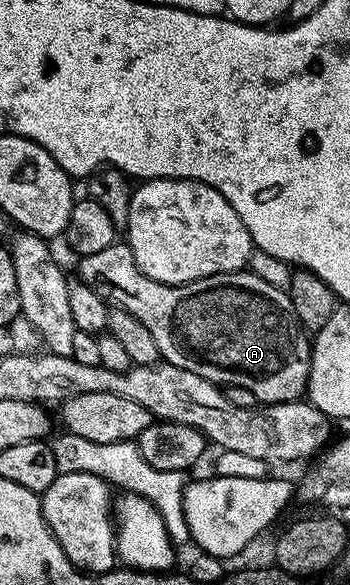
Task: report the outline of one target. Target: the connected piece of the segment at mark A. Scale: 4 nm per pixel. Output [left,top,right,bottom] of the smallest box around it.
[77,242,312,405]

